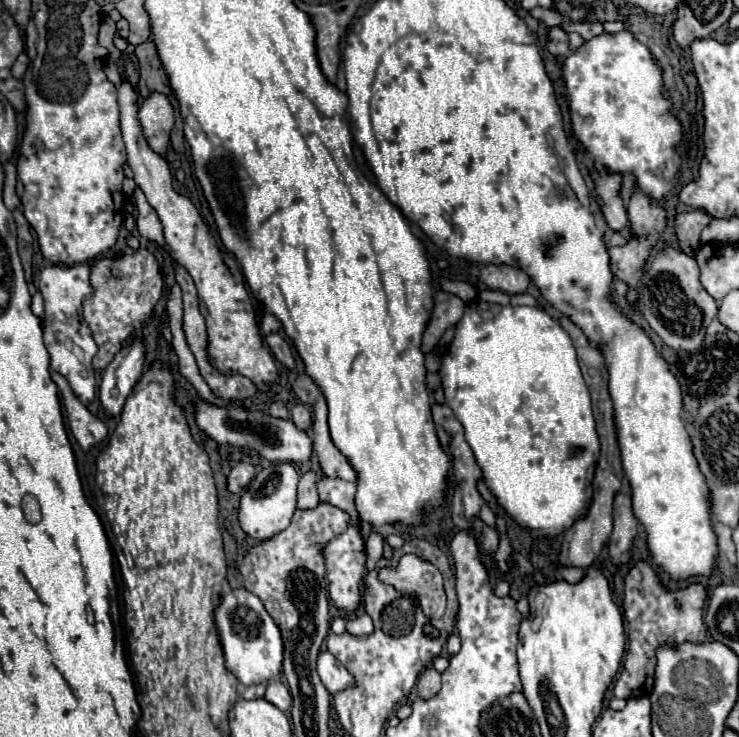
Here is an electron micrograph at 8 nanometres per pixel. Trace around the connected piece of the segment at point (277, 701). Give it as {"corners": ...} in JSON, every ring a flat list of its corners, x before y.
{"corners":[[271,682,267,684,267,692,265,692,265,700,275,704,279,710,287,712,291,708,291,692,283,682]]}

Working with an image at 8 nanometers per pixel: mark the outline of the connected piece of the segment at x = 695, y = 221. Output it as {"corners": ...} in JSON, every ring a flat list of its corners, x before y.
{"corners":[[693,210,693,212,685,212,679,214,675,218,675,230,677,230,677,242,679,248,687,254,687,256,695,256,695,252,699,250,699,234,701,230,709,224,711,216,703,210]]}

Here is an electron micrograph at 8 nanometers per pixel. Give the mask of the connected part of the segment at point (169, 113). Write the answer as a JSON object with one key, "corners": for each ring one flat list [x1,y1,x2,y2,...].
{"corners":[[151,94,139,108,139,122,149,148,165,154,169,148,169,132,173,128,173,108,163,94]]}

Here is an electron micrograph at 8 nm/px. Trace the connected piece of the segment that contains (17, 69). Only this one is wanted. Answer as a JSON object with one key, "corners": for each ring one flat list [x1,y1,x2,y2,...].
{"corners":[[23,52,23,54,19,54,19,60,13,64,13,76,17,78,17,80,23,80,23,76,25,76,25,72,27,72,27,66,29,66,29,58,27,58,27,54]]}

